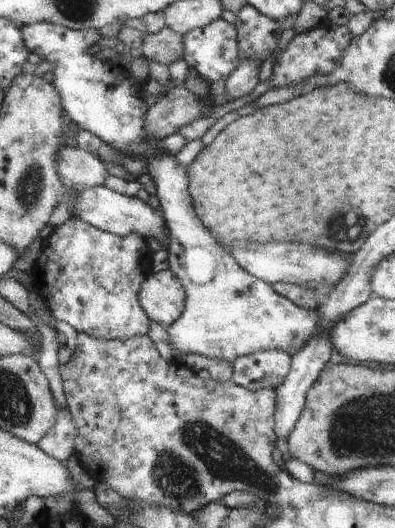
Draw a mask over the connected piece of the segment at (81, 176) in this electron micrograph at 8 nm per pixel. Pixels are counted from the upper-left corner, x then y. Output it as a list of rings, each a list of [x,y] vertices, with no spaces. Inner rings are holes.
[[[79,146],[62,147],[58,173],[66,188],[78,192],[105,185],[110,177],[110,169],[101,157]]]

